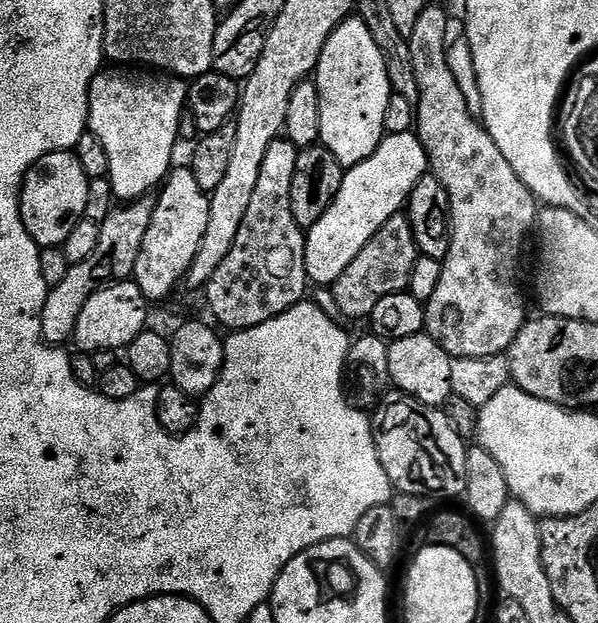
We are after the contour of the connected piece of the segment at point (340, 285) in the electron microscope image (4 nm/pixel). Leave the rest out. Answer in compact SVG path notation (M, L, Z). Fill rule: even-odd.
M399 212L391 216L388 224L360 248L360 256L340 272L334 281L332 293L337 313L342 313L346 318L369 319L372 308L384 300L384 296L400 294L410 289L413 268L420 255L418 245L412 232L412 224L405 213Z

